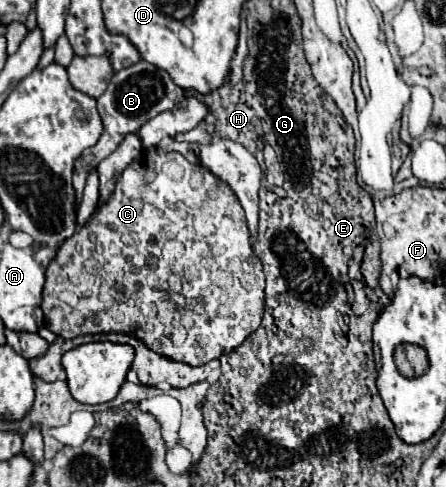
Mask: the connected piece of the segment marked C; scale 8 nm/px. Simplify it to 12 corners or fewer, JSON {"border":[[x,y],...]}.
{"border":[[151,150],[59,248],[61,338],[201,366],[261,326],[231,188]]}

